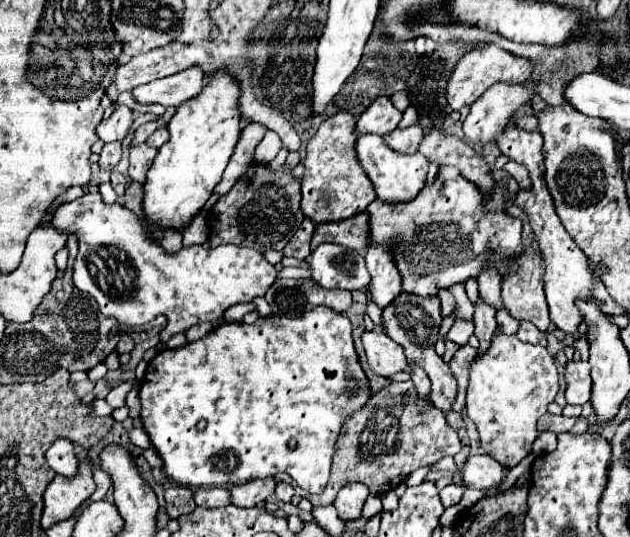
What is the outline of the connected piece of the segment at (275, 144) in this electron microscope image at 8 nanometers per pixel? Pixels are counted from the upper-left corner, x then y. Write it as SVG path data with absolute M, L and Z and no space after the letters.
M268 131L266 135L264 135L264 139L258 143L258 147L256 147L256 153L254 153L254 161L256 163L262 163L262 165L268 165L276 155L278 155L278 151L280 151L280 139L278 139L278 135L274 133L274 131Z

